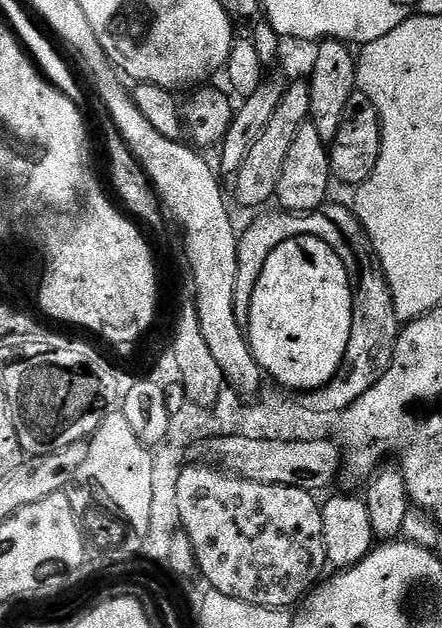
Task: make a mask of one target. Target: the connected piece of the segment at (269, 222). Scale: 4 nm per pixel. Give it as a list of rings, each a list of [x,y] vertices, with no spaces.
[[[282,209],[276,210],[276,212],[276,215],[261,216],[247,232],[242,232],[239,235],[235,316],[240,321],[247,318],[247,314],[251,308],[253,289],[257,285],[257,277],[261,277],[261,269],[265,265],[269,253],[273,253],[273,249],[277,249],[277,245],[281,245],[286,239],[301,237],[302,235],[317,237],[321,241],[325,241],[325,245],[329,245],[329,249],[333,249],[333,253],[337,253],[337,257],[341,257],[343,263],[348,265],[354,264],[355,255],[351,252],[350,245],[347,244],[344,229],[338,228],[333,221],[329,221],[326,213],[292,213]]]

